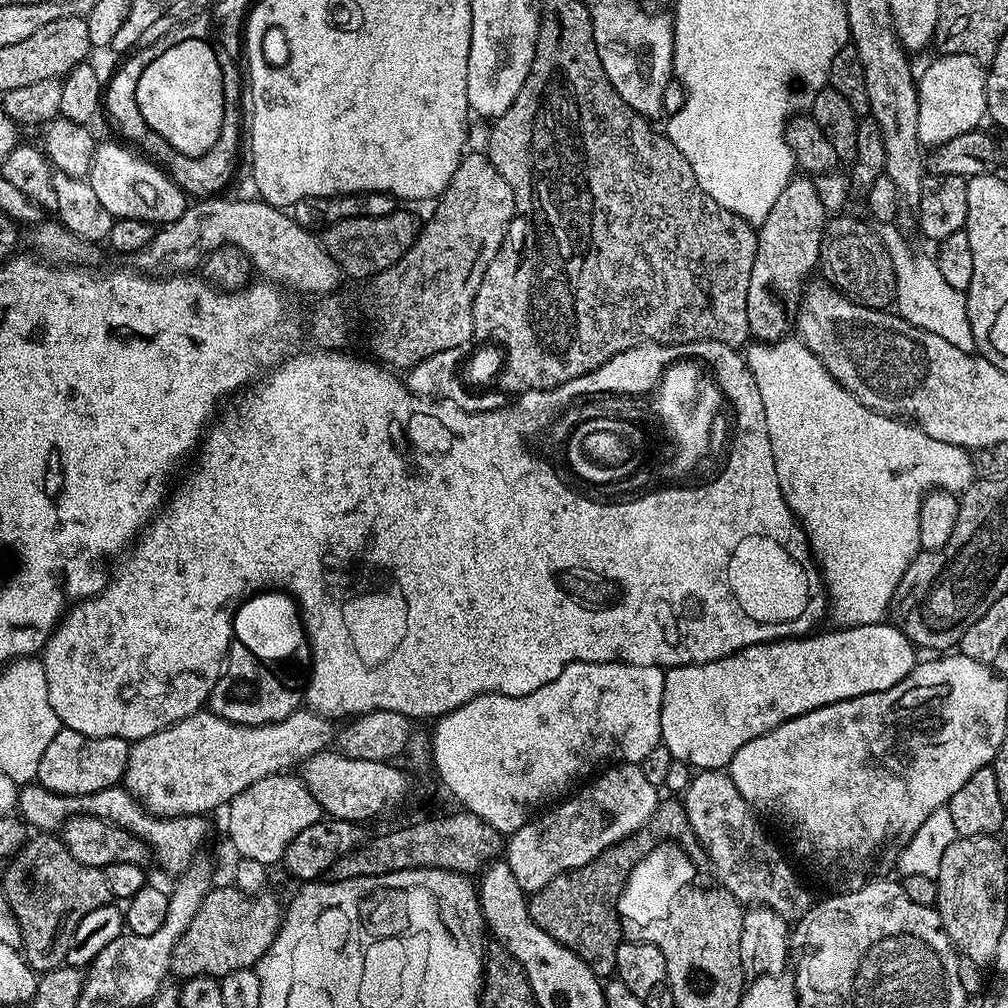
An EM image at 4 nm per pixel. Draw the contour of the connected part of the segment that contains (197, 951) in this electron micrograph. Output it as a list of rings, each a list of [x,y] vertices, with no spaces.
[[[214,886],[206,894],[194,922],[186,926],[186,934],[178,938],[172,955],[173,977],[215,976],[230,974],[234,970],[255,968],[256,963],[270,950],[282,923],[282,904],[271,890],[249,894],[235,886]]]

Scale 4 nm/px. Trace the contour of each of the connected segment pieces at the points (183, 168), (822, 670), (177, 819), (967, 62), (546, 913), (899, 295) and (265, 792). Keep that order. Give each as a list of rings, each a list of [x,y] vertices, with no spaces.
[[[156,40],[152,44],[143,45],[127,55],[120,68],[113,74],[109,84],[104,88],[104,114],[107,114],[113,128],[122,136],[121,139],[134,145],[147,159],[153,163],[164,165],[169,176],[183,191],[192,198],[203,199],[219,195],[219,192],[232,178],[235,177],[239,154],[228,148],[228,94],[223,94],[223,120],[222,130],[219,131],[218,140],[204,155],[195,155],[181,152],[181,149],[170,146],[166,138],[162,138],[157,131],[152,130],[149,124],[142,118],[142,112],[138,107],[137,88],[138,78],[155,58],[168,49],[169,43],[164,40]]]
[[[891,622],[854,626],[853,628],[840,626],[835,630],[837,632],[821,631],[819,634],[809,634],[787,640],[772,640],[768,644],[746,646],[734,654],[711,660],[705,664],[683,664],[677,668],[667,669],[664,674],[664,689],[662,690],[662,730],[660,731],[662,746],[666,750],[670,750],[672,759],[686,762],[694,770],[724,770],[727,769],[729,762],[734,758],[734,754],[738,754],[738,750],[742,750],[742,746],[746,746],[746,742],[774,730],[782,722],[793,720],[795,716],[801,716],[810,710],[818,710],[827,704],[858,698],[862,694],[874,694],[882,690],[890,690],[890,686],[902,682],[902,678],[909,676],[918,663],[917,649]]]
[[[33,782],[19,789],[16,807],[18,816],[29,829],[39,830],[44,834],[63,829],[64,821],[69,816],[97,816],[109,824],[117,824],[119,828],[142,838],[142,842],[146,842],[154,853],[154,860],[171,874],[181,874],[189,868],[193,860],[197,859],[199,852],[196,851],[199,850],[200,843],[208,836],[208,824],[204,816],[153,816],[123,786],[98,790],[95,794],[85,796],[63,796],[46,790],[39,782]]]
[[[966,54],[935,57],[936,61],[918,76],[918,138],[925,149],[941,148],[950,138],[958,134],[975,132],[981,127],[980,119],[985,119],[986,75],[985,65]]]
[[[676,798],[661,799],[650,819],[637,832],[609,848],[606,858],[593,860],[586,866],[558,874],[558,878],[551,880],[542,890],[531,893],[528,913],[532,921],[546,930],[550,938],[554,938],[559,944],[575,948],[581,954],[588,954],[595,946],[596,936],[604,936],[604,952],[608,955],[604,968],[608,974],[615,973],[616,962],[612,957],[615,957],[616,947],[622,942],[616,903],[620,901],[620,891],[626,886],[634,866],[638,866],[638,862],[642,862],[642,858],[646,858],[646,854],[650,854],[650,850],[660,844],[675,842],[688,850],[697,847],[690,822],[684,824],[686,810],[683,804],[676,808],[680,802]]]
[[[895,223],[881,224],[878,231],[880,241],[886,246],[890,254],[890,262],[894,262],[894,278],[896,279],[896,298],[894,301],[895,311],[906,322],[910,322],[912,327],[921,328],[923,332],[938,334],[938,338],[950,342],[950,346],[958,346],[958,350],[967,352],[976,352],[976,343],[974,342],[974,330],[970,330],[970,314],[968,313],[968,297],[965,293],[954,290],[942,275],[942,270],[938,270],[935,259],[931,255],[919,256],[906,241],[900,237],[900,232],[896,229]]]
[[[296,774],[267,776],[254,786],[246,786],[242,794],[226,805],[228,812],[228,836],[236,847],[236,856],[262,862],[265,866],[279,865],[284,859],[286,846],[302,834],[308,826],[322,819],[322,813],[314,794]]]

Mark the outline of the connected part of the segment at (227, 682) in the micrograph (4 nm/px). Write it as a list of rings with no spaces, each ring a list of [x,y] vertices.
[[[232,643],[228,647],[226,667],[220,673],[214,690],[208,695],[207,711],[218,714],[218,718],[226,718],[226,722],[246,726],[276,724],[297,711],[295,694],[271,670],[265,661],[255,657],[245,646]]]

